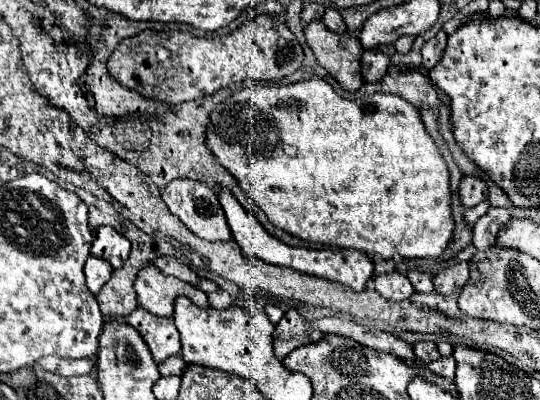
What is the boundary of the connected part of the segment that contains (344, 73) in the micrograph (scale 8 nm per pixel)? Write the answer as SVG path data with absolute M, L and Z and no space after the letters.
M313 20L305 28L305 38L317 62L347 92L357 92L365 84L361 76L363 46L359 38L353 38L349 34L333 34L325 28L325 24L321 24L321 20Z

